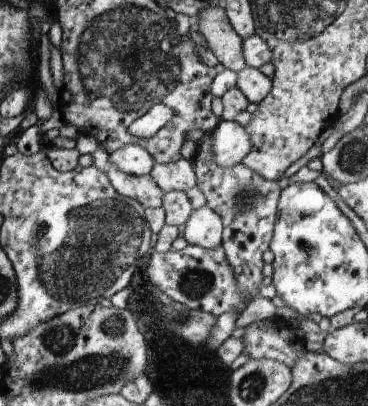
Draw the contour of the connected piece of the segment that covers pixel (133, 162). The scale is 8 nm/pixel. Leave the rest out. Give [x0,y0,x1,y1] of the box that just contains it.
[109,144,155,176]

